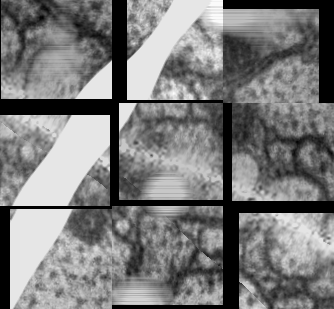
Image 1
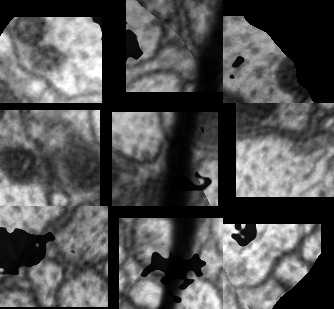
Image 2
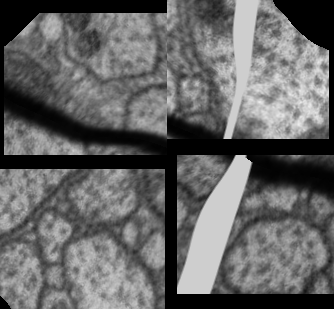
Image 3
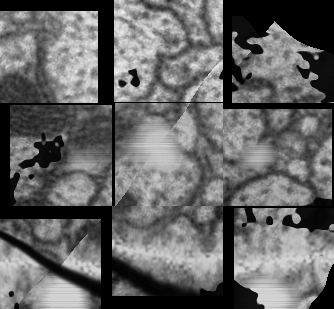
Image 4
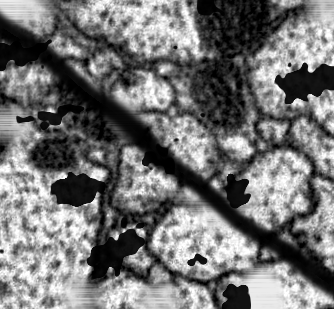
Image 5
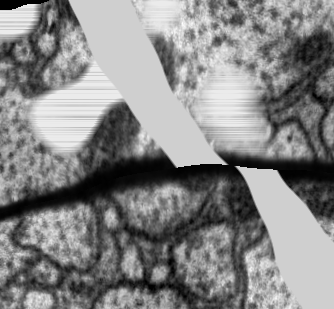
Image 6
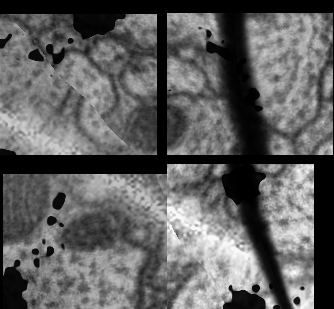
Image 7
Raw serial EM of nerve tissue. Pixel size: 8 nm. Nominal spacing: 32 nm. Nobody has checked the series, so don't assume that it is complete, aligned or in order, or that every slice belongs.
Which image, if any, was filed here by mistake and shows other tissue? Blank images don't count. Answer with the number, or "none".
none

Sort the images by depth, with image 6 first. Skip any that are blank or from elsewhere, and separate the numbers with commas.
6, 5, 7, 3, 2, 1, 4

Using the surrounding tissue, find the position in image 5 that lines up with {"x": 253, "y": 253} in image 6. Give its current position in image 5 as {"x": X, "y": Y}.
{"x": 93, "y": 170}

